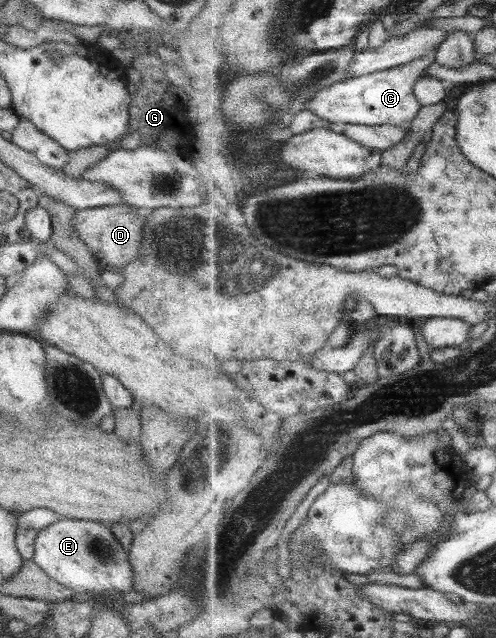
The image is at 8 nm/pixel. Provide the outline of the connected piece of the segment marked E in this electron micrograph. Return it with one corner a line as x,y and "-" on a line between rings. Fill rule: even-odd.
64,517
42,528
36,536
32,560
50,578
78,594
115,595
130,592
134,584
129,549
118,541
110,526
96,521

